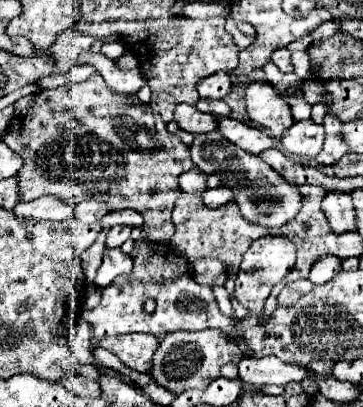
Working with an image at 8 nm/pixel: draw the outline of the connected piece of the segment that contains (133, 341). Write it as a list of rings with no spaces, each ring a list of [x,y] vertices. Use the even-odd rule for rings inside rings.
[[[117,334],[103,338],[99,346],[119,356],[125,366],[137,372],[147,372],[149,366],[153,366],[153,354],[159,346],[159,338],[153,334]]]

